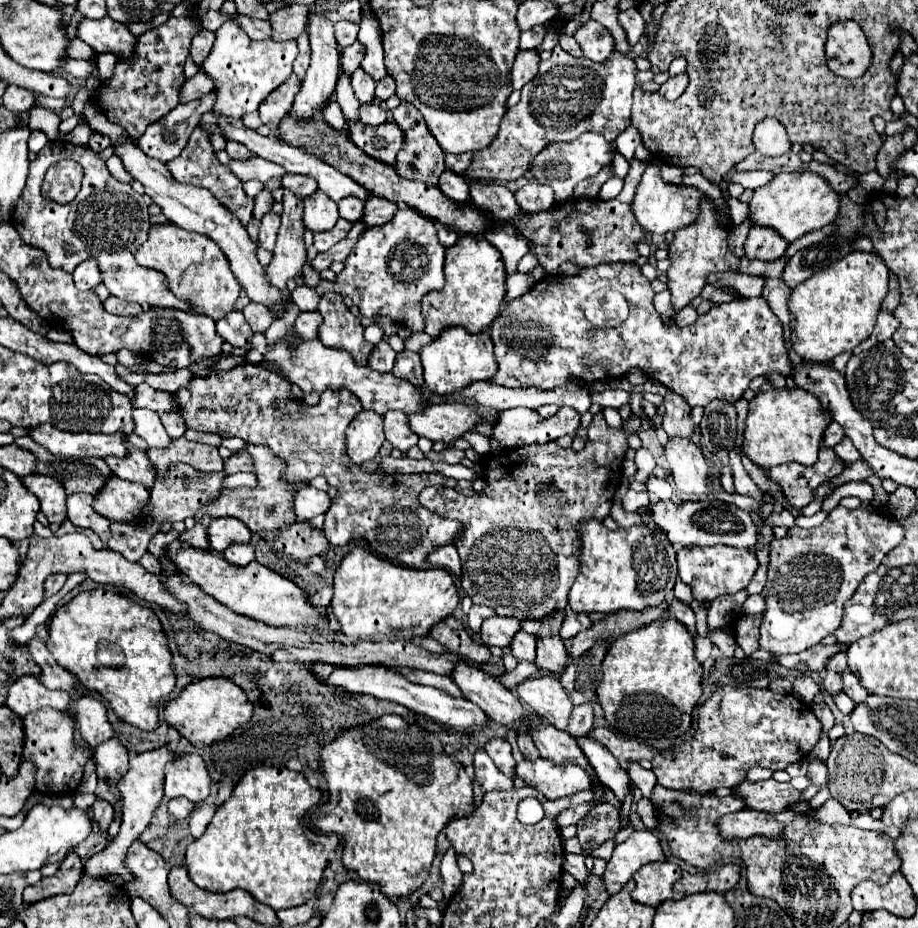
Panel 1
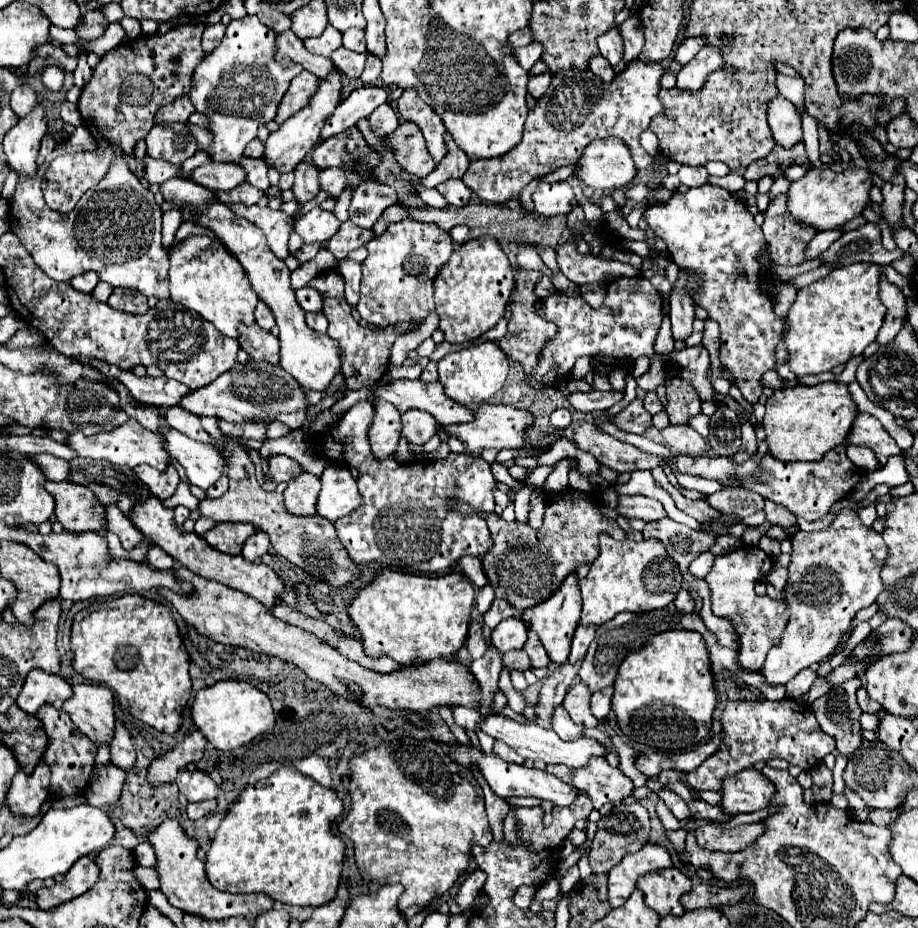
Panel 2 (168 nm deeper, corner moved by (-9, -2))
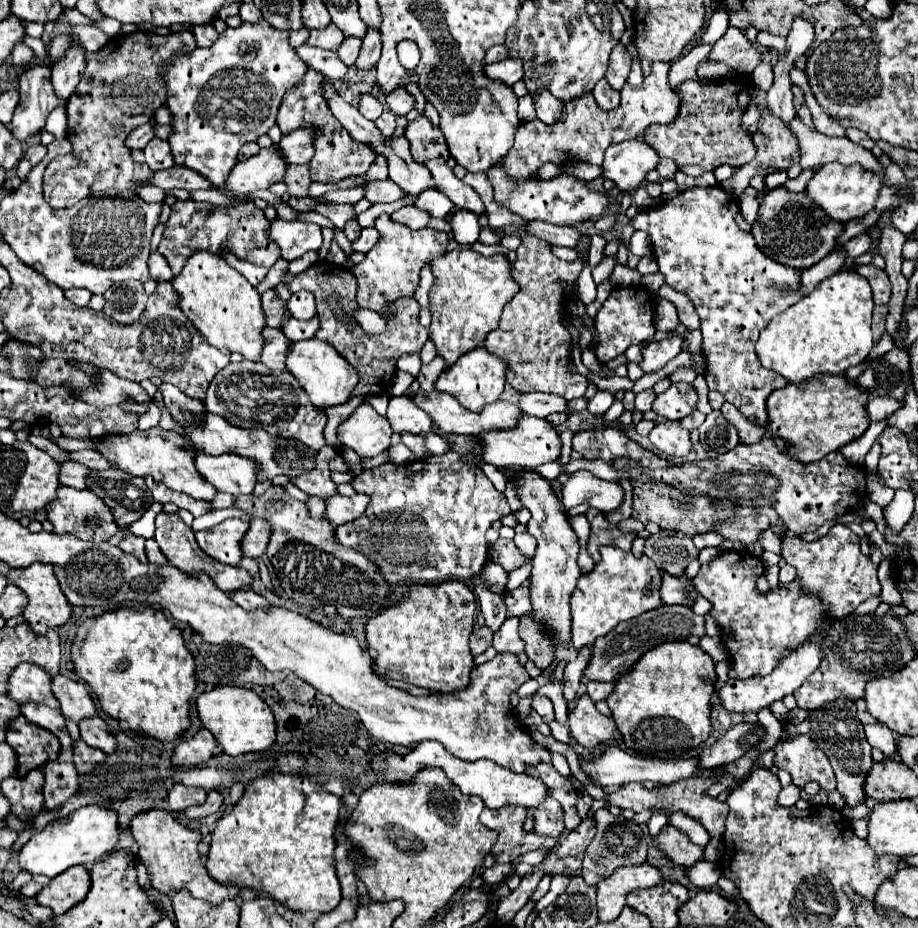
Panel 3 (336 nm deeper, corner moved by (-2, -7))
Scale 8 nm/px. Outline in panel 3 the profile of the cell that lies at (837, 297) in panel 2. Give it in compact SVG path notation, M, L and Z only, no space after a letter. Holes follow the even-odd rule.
M837 271L823 279L809 295L771 319L759 335L757 357L763 367L777 371L795 385L823 373L841 375L847 367L863 363L873 347L871 313L873 299L867 279L857 271Z

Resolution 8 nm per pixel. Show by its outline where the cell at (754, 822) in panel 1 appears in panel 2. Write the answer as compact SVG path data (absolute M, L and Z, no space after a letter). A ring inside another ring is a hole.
M742 824L734 830L720 830L714 826L700 826L696 828L694 836L698 846L704 850L722 850L722 852L738 852L750 846L758 834L762 834L764 824Z

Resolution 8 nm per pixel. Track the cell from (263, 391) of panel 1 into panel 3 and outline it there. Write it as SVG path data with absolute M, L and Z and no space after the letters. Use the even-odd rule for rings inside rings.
M447 451L445 455L439 455L433 459L425 459L425 461L413 461L413 463L407 463L407 465L393 465L393 463L383 463L379 467L373 469L373 473L361 473L359 477L355 475L351 485L357 491L357 493L363 493L363 495L369 495L369 505L367 505L367 511L355 519L355 521L349 521L341 527L337 527L335 531L335 539L345 545L345 547L353 547L357 551L361 551L381 573L381 577L387 581L387 583L403 583L403 585L411 585L411 583L443 583L443 581L449 581L449 579L459 579L459 581L465 581L465 579L471 579L473 575L477 575L481 571L481 567L485 565L485 533L487 533L487 527L497 521L501 515L507 515L511 513L509 509L509 503L507 503L507 497L503 493L499 493L493 483L483 475L481 469L473 467L473 465L467 465L461 461L461 455L455 453L455 451Z

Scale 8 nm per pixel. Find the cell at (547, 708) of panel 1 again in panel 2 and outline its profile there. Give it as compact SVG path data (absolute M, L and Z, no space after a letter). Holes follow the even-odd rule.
M578 682L568 690L562 704L574 724L580 724L586 728L596 728L600 722L594 718L594 714L590 710L590 696L592 696L592 692L588 690L588 686Z

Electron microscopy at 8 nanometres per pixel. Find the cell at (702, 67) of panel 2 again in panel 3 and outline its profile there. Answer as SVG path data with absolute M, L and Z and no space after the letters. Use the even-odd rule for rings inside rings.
M729 27L727 33L719 41L715 41L711 53L707 55L707 61L725 63L731 69L753 73L761 57L759 51L745 39L745 35L739 29Z

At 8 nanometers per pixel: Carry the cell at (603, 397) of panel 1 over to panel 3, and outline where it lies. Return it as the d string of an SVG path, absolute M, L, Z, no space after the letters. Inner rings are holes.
M525 393L521 395L521 409L527 415L549 417L551 413L569 413L569 401L551 393Z

